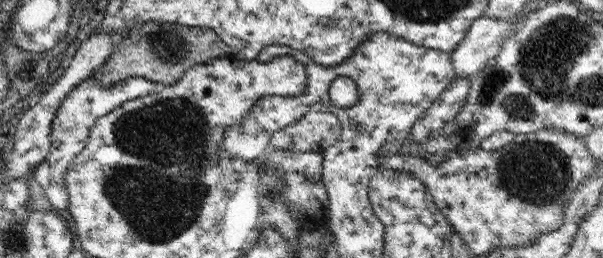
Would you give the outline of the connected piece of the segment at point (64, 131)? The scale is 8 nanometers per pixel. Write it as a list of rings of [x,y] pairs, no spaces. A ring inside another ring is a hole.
[[[94,75],[83,80],[79,86],[75,86],[65,100],[61,102],[51,128],[51,144],[47,158],[34,170],[34,178],[43,190],[47,199],[55,210],[68,210],[69,199],[66,189],[66,178],[64,172],[67,165],[80,153],[89,138],[90,130],[96,120],[107,116],[113,109],[116,109],[124,102],[147,96],[153,90],[159,89],[159,85],[143,76],[127,77],[124,81],[117,82],[111,86],[101,86]]]

